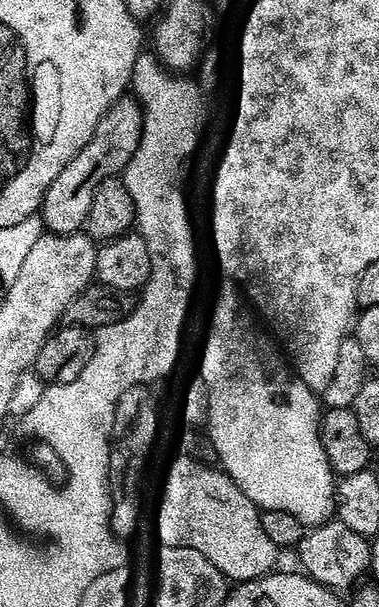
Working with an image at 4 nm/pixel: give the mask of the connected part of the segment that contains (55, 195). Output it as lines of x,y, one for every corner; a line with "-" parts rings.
123,94
96,122
92,138
52,178
40,205
40,217
46,232
77,232
86,223
88,206
92,202
92,190
109,176
118,176
132,158
142,133
142,110
133,95

